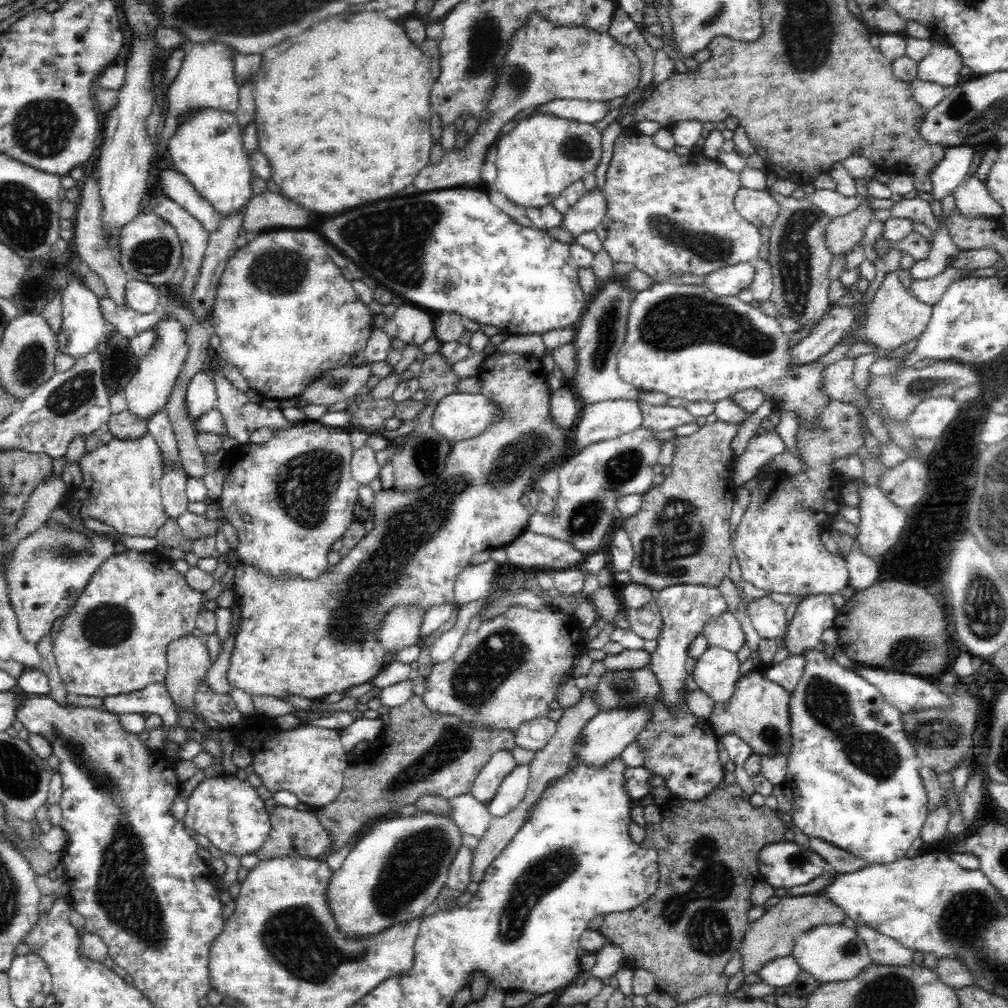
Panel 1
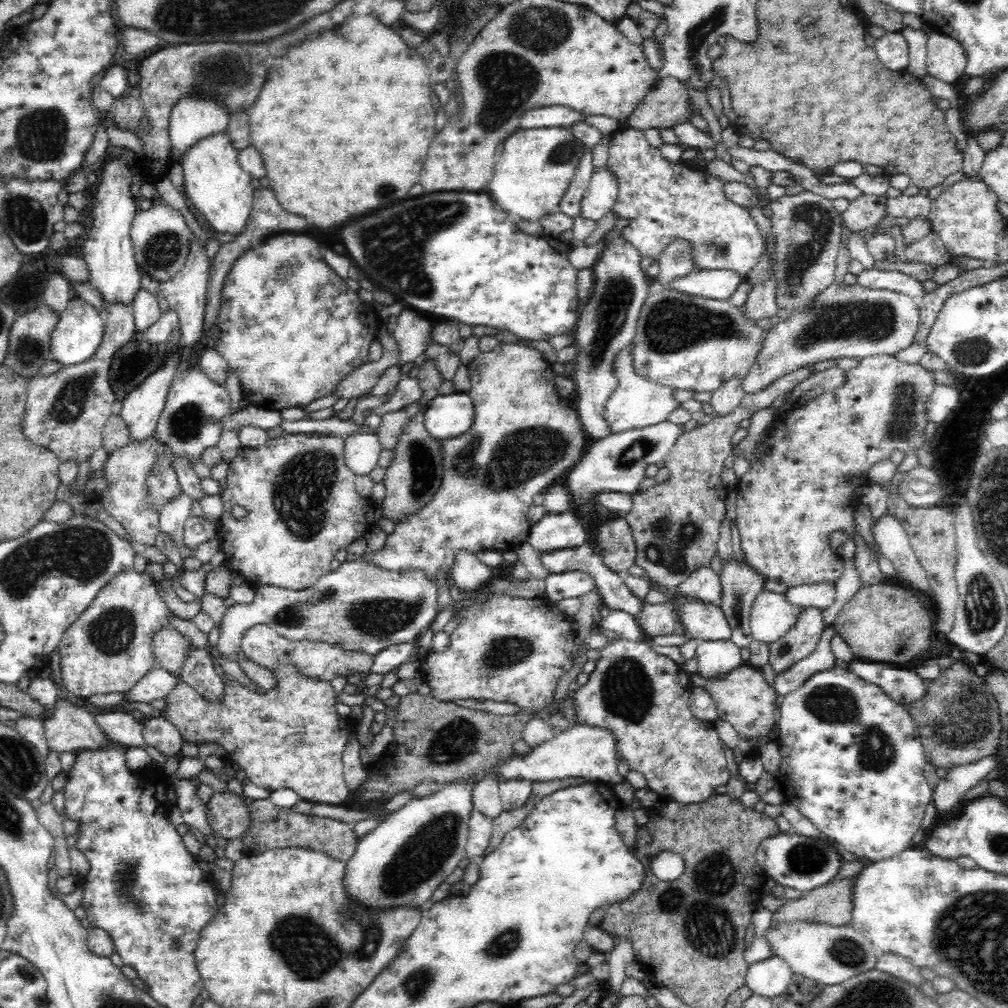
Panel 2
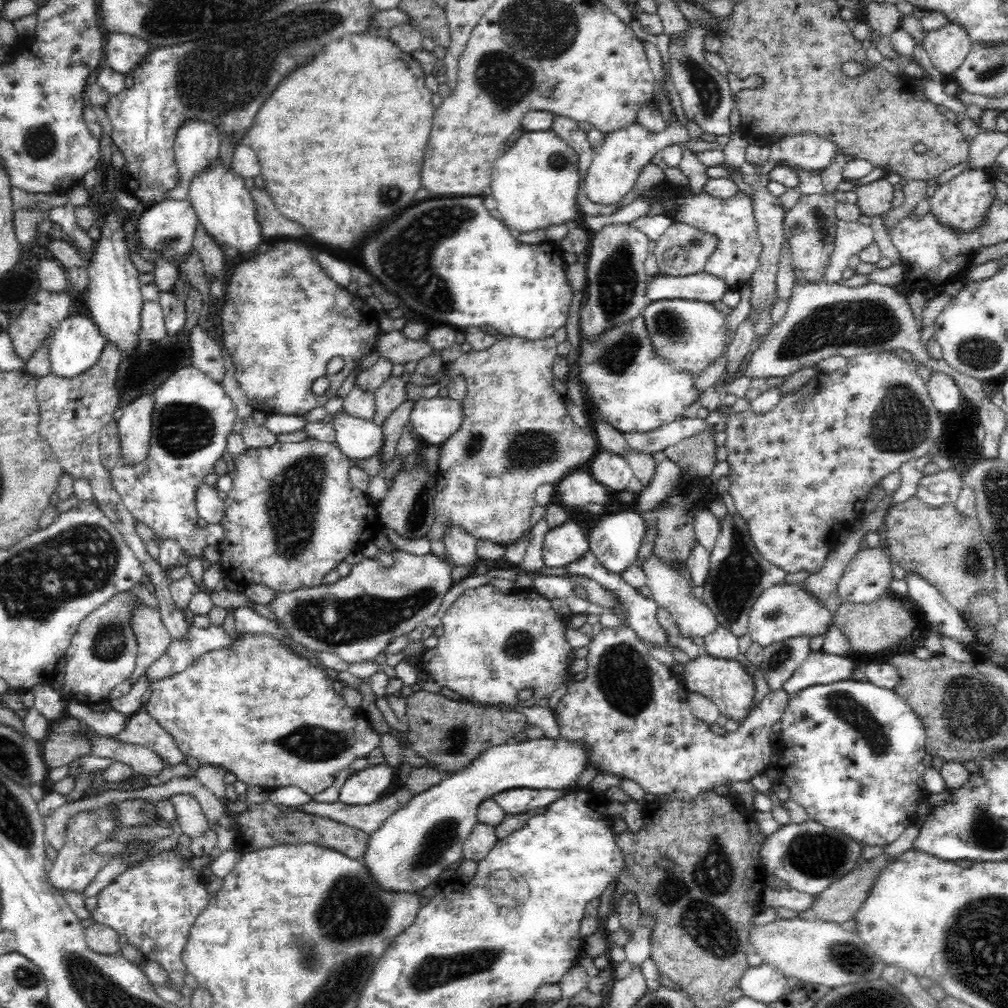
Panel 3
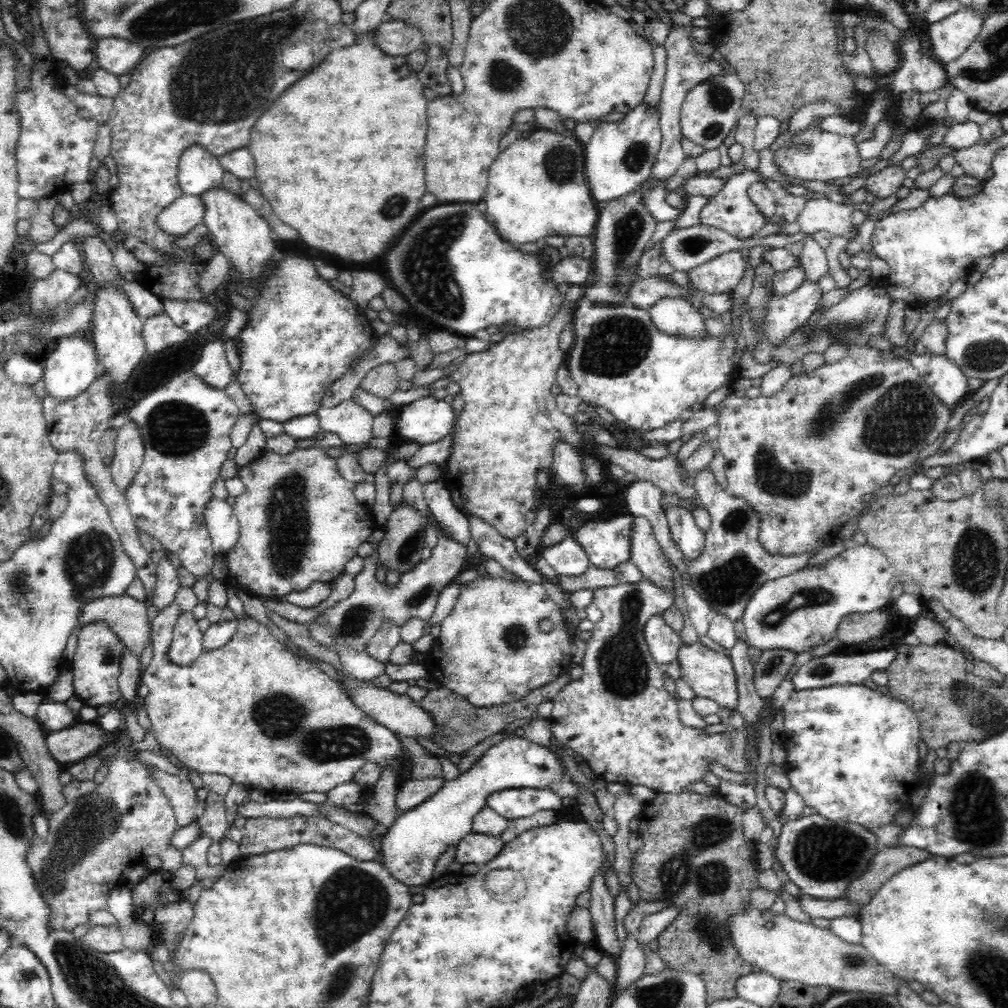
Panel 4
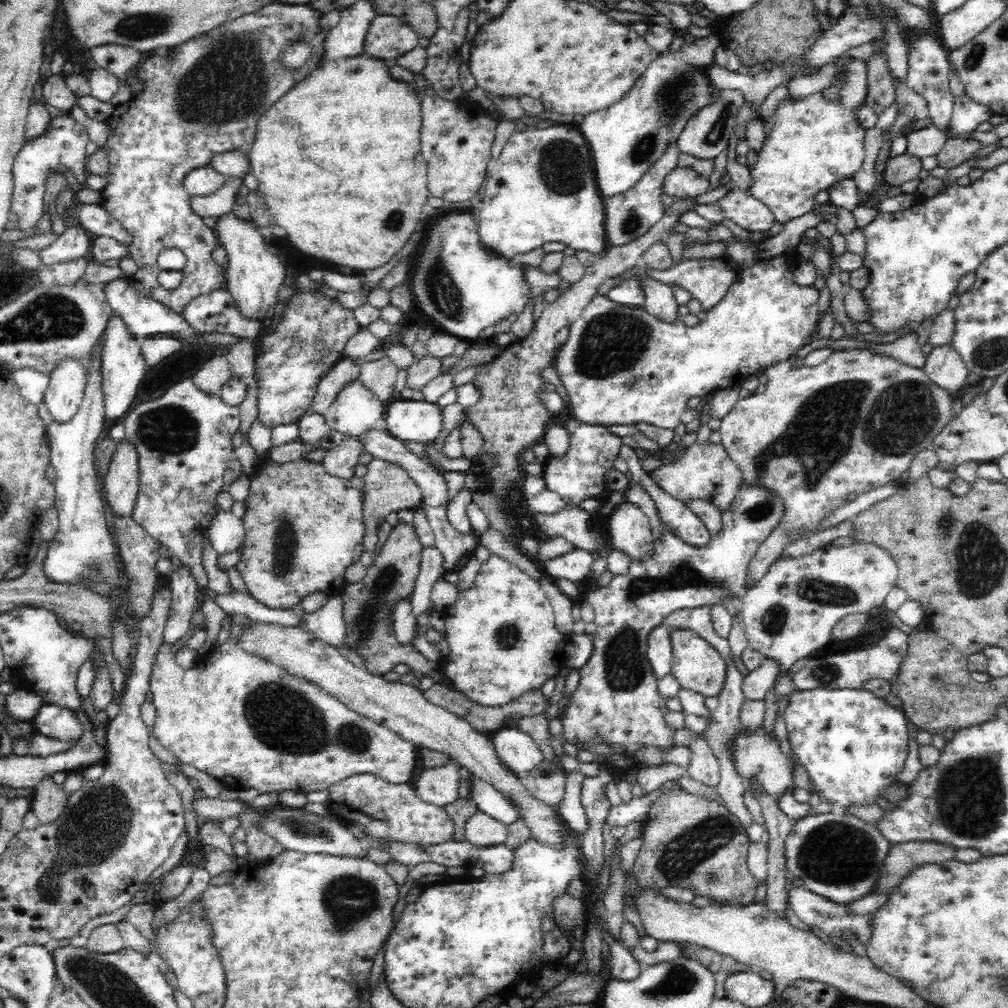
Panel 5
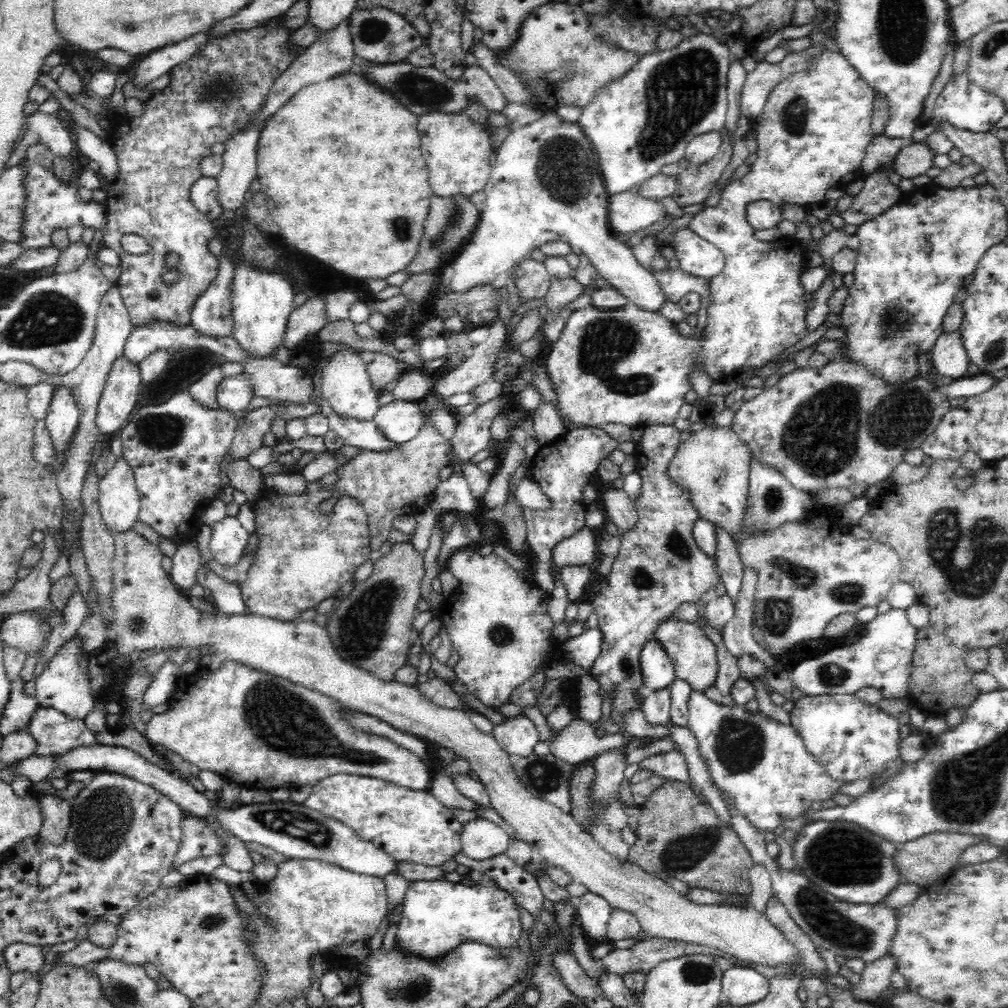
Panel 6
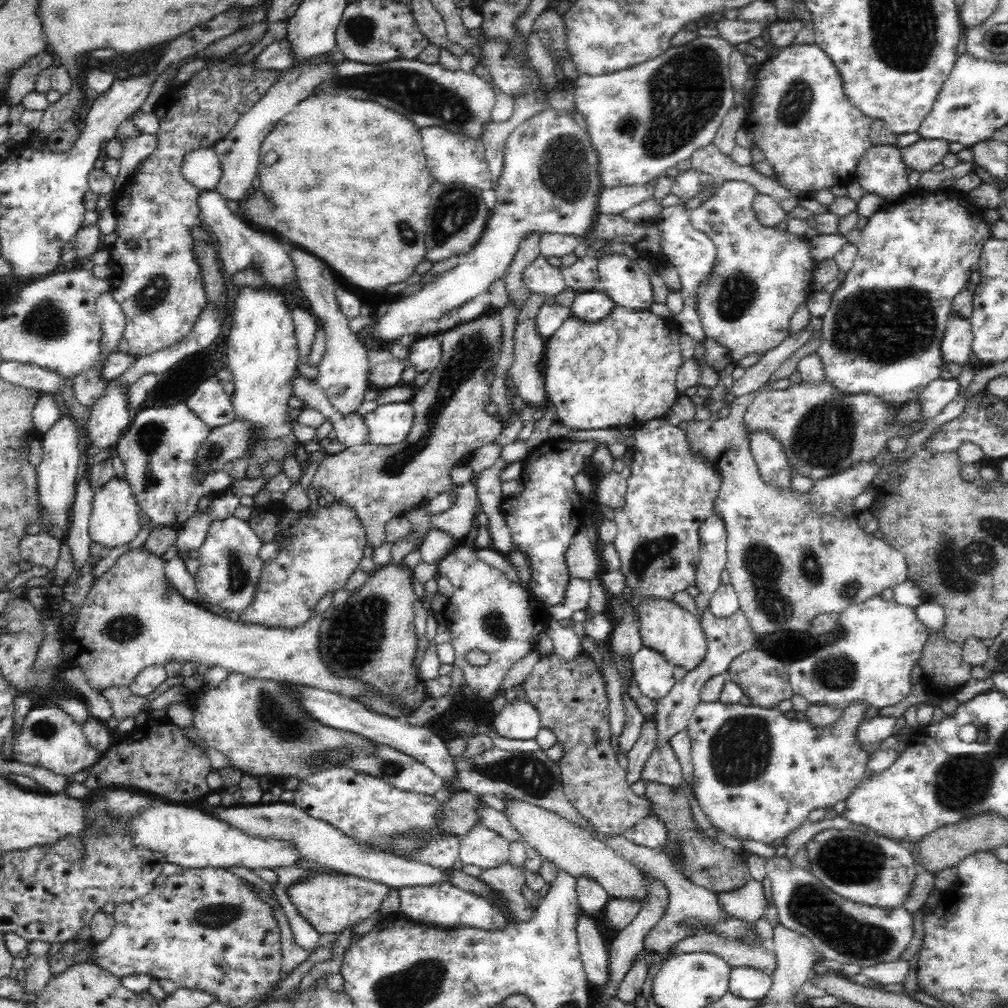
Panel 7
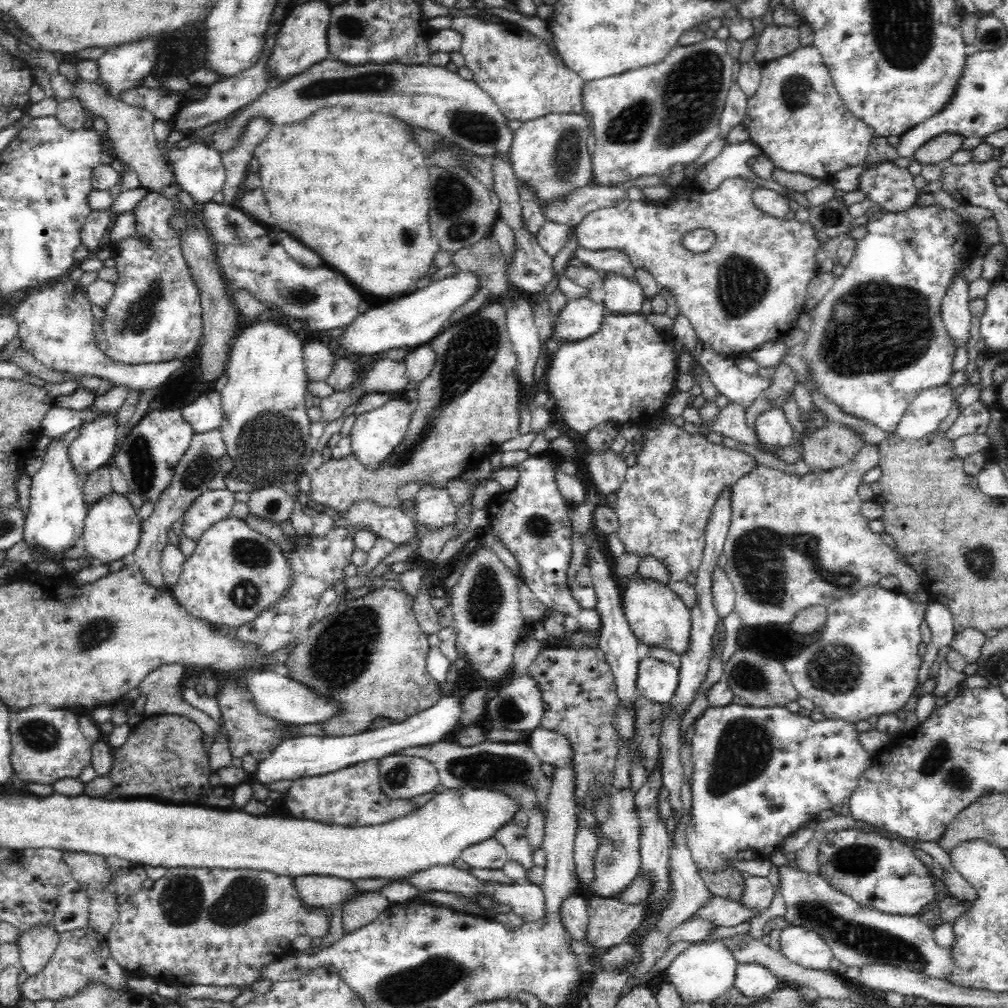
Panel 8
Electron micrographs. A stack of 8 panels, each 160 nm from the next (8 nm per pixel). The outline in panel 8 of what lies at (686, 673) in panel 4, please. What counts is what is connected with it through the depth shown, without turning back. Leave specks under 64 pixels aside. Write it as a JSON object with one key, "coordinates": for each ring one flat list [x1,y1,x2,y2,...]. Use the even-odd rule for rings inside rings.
{"coordinates":[[632,578,630,584,626,586,623,611,640,646,643,645,643,649,646,646,647,648,662,647,662,649,676,653,681,658,685,652,688,652,691,635,691,610,670,587,664,586,664,583,658,584,652,580]]}

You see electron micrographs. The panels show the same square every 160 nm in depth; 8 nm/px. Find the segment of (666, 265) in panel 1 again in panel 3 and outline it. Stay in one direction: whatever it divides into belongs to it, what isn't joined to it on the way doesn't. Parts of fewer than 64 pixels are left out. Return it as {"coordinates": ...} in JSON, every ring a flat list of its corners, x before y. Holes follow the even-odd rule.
{"coordinates":[[665,181,641,191,637,198,646,199,650,206,660,204,664,215,674,219,674,222,681,222,716,236,716,248,705,262,706,273,724,280,732,291,740,291,749,282,759,264,762,248,750,197,738,191,734,197,718,199,704,190,694,193,690,188,669,185]]}

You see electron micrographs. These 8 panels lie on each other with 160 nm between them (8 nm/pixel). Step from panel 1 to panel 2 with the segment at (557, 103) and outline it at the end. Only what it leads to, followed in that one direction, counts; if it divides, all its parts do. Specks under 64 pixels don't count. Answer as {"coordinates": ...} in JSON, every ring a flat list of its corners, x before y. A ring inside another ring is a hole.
{"coordinates":[[550,105,526,111,520,118,520,129,571,127,584,122,586,115,562,105]]}

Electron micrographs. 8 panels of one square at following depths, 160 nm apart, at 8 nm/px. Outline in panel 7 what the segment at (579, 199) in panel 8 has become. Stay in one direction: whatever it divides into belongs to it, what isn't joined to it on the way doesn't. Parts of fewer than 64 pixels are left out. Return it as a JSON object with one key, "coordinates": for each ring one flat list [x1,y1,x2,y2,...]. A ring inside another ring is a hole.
{"coordinates":[[650,183,602,188,597,198,597,211,603,215,620,215,624,210,653,198,654,192,655,186]]}

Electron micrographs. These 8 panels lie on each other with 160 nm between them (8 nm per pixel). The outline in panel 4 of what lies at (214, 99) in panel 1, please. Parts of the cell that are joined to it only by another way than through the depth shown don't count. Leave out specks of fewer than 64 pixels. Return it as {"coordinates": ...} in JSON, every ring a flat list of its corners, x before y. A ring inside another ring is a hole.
{"coordinates":[[192,144,180,155,177,180,182,194,198,197,210,188,221,186,224,172,219,157,199,144]]}

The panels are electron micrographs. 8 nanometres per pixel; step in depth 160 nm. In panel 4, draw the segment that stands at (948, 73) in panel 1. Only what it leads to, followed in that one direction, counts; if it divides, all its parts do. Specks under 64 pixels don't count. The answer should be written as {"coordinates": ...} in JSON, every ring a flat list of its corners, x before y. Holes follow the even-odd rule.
{"coordinates":[[990,8,960,9,958,12,930,24,928,28,928,40,932,58,942,66,962,56,970,44,976,41,981,32,984,19]]}

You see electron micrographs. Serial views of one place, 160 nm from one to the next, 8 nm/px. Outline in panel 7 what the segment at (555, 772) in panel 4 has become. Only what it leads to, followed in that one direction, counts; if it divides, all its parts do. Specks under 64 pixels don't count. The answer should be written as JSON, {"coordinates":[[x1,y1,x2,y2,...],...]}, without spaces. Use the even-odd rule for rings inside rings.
{"coordinates":[[528,700,507,704,495,714,492,724,499,736,510,740,532,740,542,728,539,712]]}

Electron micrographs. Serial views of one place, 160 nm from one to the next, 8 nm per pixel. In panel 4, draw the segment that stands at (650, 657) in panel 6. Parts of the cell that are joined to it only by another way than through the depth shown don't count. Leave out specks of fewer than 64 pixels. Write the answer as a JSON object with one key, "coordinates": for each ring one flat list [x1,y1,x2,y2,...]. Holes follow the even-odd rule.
{"coordinates":[[662,613,653,615,644,624,643,640,658,665,668,666,677,660,682,641,679,633,664,622]]}

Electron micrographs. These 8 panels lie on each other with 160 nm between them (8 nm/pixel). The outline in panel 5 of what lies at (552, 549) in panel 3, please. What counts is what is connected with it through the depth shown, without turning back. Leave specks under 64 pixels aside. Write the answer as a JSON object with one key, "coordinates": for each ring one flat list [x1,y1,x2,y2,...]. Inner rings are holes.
{"coordinates":[[572,548,570,552,542,562,542,570,546,575,570,580,573,583,580,582,590,574,590,568,594,560,594,553,580,548]]}

